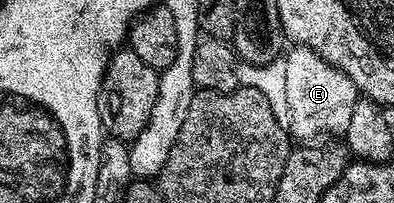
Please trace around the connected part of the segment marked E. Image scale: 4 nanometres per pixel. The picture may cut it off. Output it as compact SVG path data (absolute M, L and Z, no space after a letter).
M291 47L284 59L284 111L290 115L288 131L291 137L298 142L318 142L323 138L341 137L348 130L348 122L352 122L352 106L356 106L360 99L352 78L320 58L320 54L316 54L311 48Z

